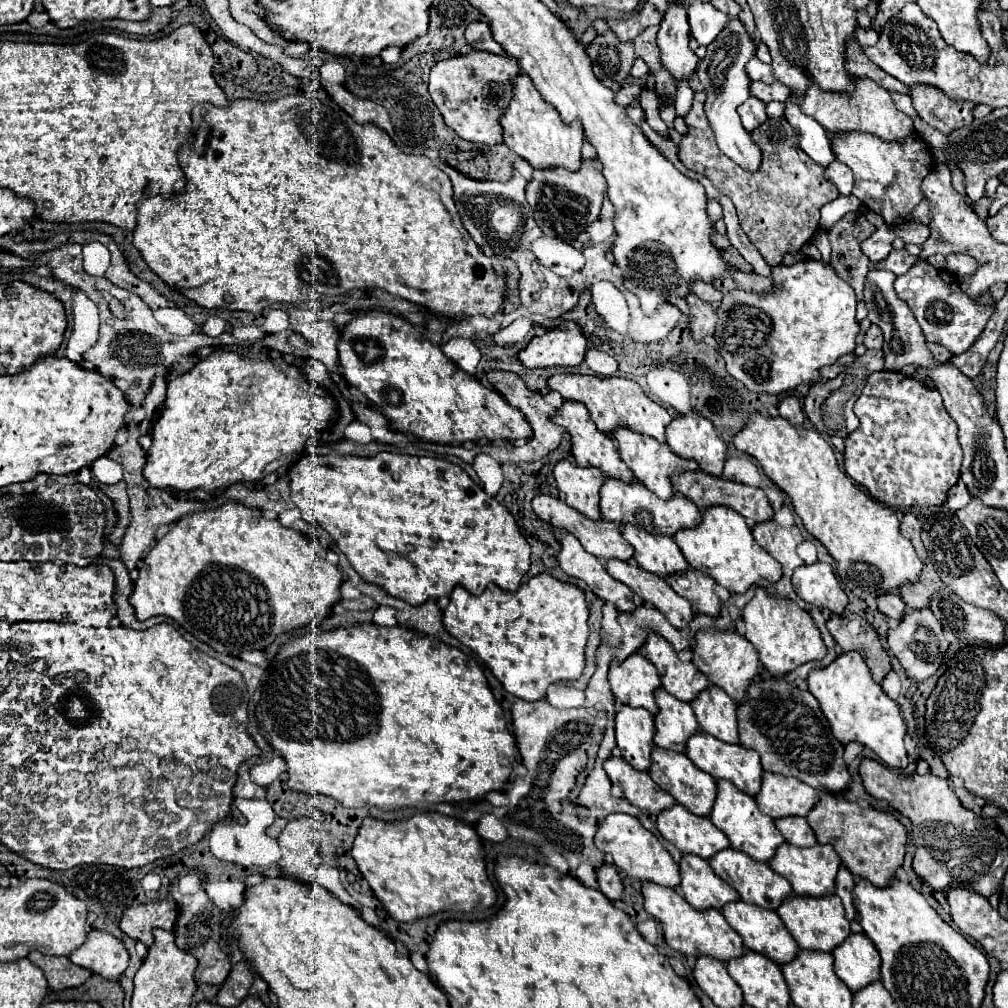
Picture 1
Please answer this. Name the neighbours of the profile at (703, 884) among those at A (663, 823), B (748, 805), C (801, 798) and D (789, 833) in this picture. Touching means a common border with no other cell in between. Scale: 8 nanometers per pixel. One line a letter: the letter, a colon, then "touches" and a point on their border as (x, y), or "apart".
A: touches (696, 855)
B: apart
C: apart
D: apart

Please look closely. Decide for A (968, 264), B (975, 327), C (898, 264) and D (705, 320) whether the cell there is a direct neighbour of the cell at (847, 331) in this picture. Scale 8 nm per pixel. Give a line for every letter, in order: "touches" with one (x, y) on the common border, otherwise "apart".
A: apart
B: apart
C: apart
D: touches (717, 321)

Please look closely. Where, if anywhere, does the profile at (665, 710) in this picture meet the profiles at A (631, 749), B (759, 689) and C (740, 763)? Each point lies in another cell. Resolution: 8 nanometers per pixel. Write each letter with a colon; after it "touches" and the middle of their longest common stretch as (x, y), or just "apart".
A: touches (655, 731)
B: apart
C: touches (689, 739)

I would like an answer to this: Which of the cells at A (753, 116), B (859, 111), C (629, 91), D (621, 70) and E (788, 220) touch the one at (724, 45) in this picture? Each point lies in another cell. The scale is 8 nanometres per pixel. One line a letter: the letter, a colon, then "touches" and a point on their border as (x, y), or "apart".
A: touches (740, 118)
B: apart
C: apart
D: apart
E: touches (722, 151)

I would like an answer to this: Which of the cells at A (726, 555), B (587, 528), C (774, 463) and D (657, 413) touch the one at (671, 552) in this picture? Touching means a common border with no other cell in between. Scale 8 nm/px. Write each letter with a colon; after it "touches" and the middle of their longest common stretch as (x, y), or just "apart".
A: touches (681, 552)
B: touches (630, 545)
C: apart
D: apart

